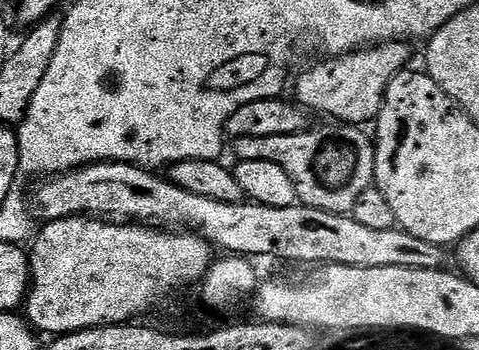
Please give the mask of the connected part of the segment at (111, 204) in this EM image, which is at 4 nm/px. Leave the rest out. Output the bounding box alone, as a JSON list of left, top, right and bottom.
[33,161,448,269]

